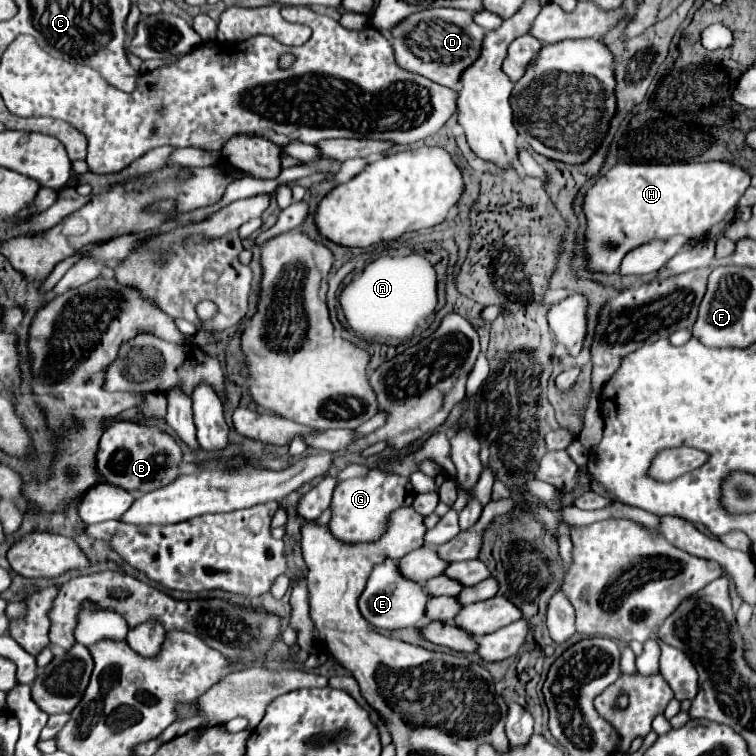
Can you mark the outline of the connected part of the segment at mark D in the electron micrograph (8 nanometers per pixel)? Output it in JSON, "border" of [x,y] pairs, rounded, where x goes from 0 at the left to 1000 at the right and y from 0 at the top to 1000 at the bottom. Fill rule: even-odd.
{"border":[[[606,11],[556,13],[553,19],[542,19],[542,24],[529,29],[529,34],[521,34],[516,45],[521,77],[532,93],[558,98],[590,116],[603,116],[611,93],[632,77],[640,53],[640,37],[627,32],[622,16]]]}

